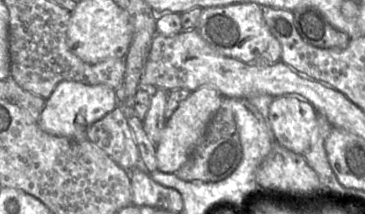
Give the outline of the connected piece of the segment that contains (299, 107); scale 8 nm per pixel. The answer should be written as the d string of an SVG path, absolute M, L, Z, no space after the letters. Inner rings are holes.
M296 96L275 97L268 117L276 143L301 155L309 149L317 111L307 100Z

